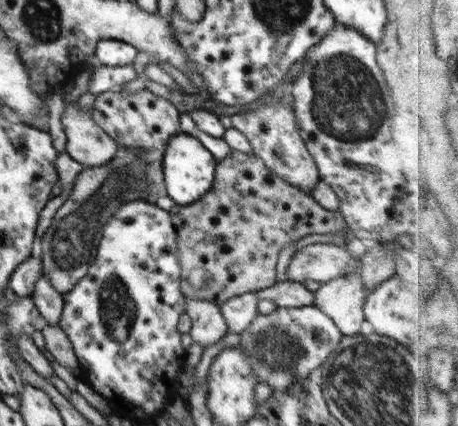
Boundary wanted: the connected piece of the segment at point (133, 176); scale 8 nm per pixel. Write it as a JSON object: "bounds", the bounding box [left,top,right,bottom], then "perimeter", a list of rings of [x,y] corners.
{"bounds":[42,147,167,296],"perimeter":[[[119,147],[109,163],[99,166],[99,171],[103,171],[103,181],[83,181],[83,185],[74,185],[68,200],[52,218],[51,226],[42,237],[42,273],[62,296],[69,293],[88,273],[95,261],[104,225],[121,204],[141,199],[153,202],[158,197],[167,195],[164,183],[155,187],[158,189],[157,195],[148,193],[143,154],[144,148]]]}

